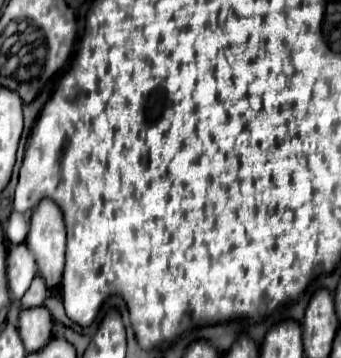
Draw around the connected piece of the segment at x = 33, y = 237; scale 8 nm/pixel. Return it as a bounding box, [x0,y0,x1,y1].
[26,199,66,291]

